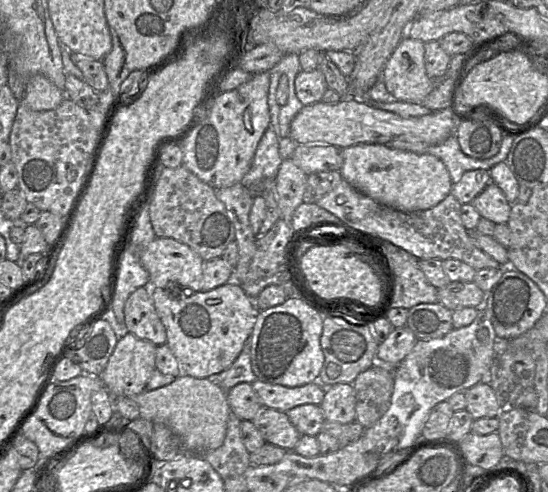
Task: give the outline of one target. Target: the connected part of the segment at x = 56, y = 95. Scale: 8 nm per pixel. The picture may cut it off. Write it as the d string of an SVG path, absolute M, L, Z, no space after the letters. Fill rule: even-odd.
M42 74L32 76L26 83L22 100L32 110L47 111L55 109L65 98L65 92Z

